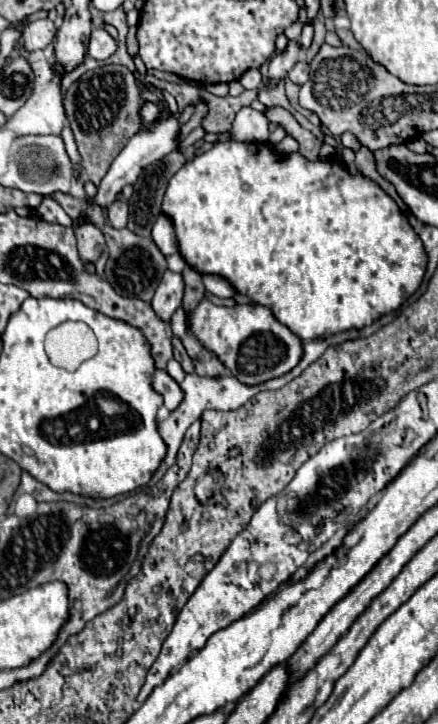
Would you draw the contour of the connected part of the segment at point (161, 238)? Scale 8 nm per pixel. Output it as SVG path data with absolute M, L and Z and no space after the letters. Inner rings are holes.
M161 214L159 220L155 222L151 236L153 236L157 248L159 248L165 256L171 256L171 254L179 252L177 238L175 238L175 228L173 228L171 220L169 220L165 214Z

